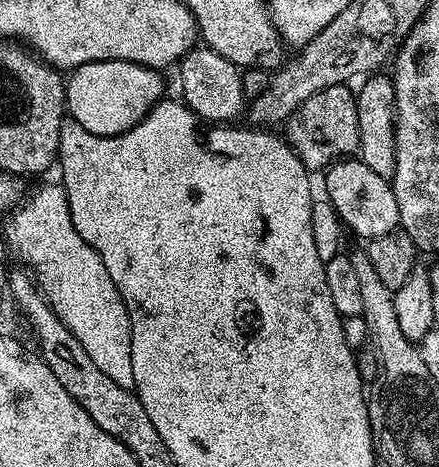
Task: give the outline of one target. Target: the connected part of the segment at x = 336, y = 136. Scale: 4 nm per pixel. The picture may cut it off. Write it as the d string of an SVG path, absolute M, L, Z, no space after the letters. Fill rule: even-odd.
M344 84L318 91L285 121L283 136L289 146L297 152L305 168L310 171L324 170L330 163L356 154L361 148L361 139L354 90Z

